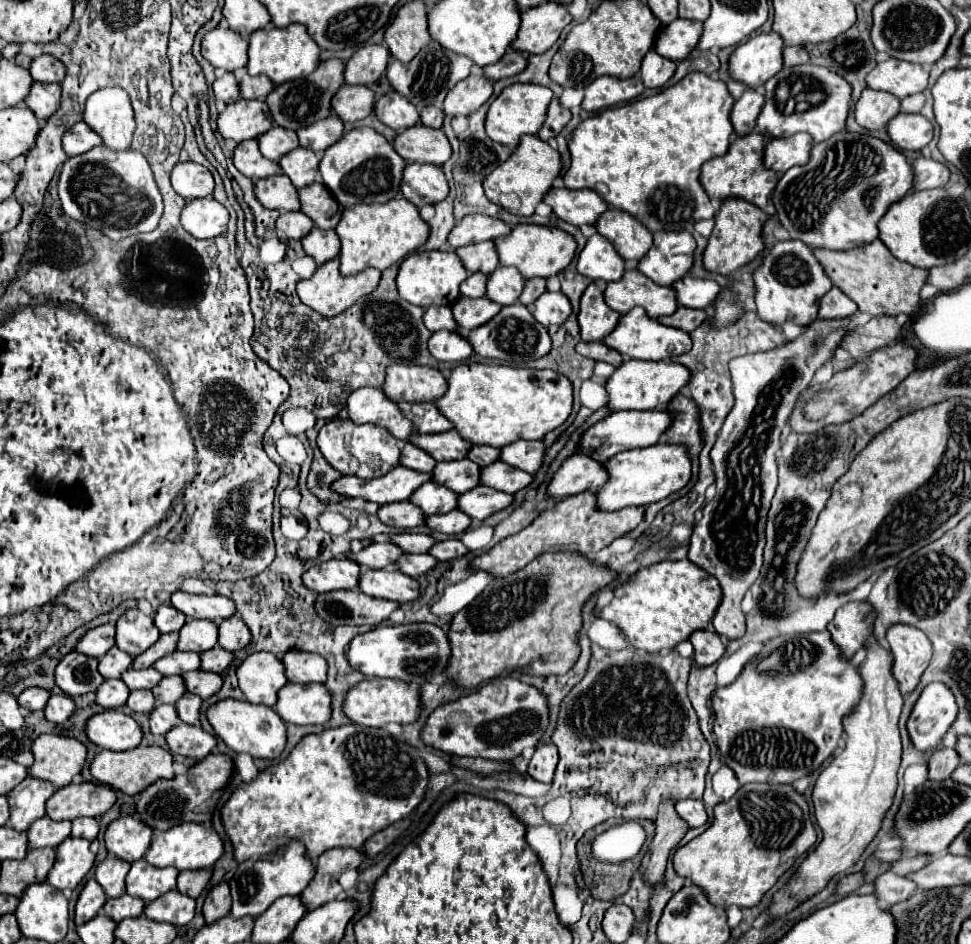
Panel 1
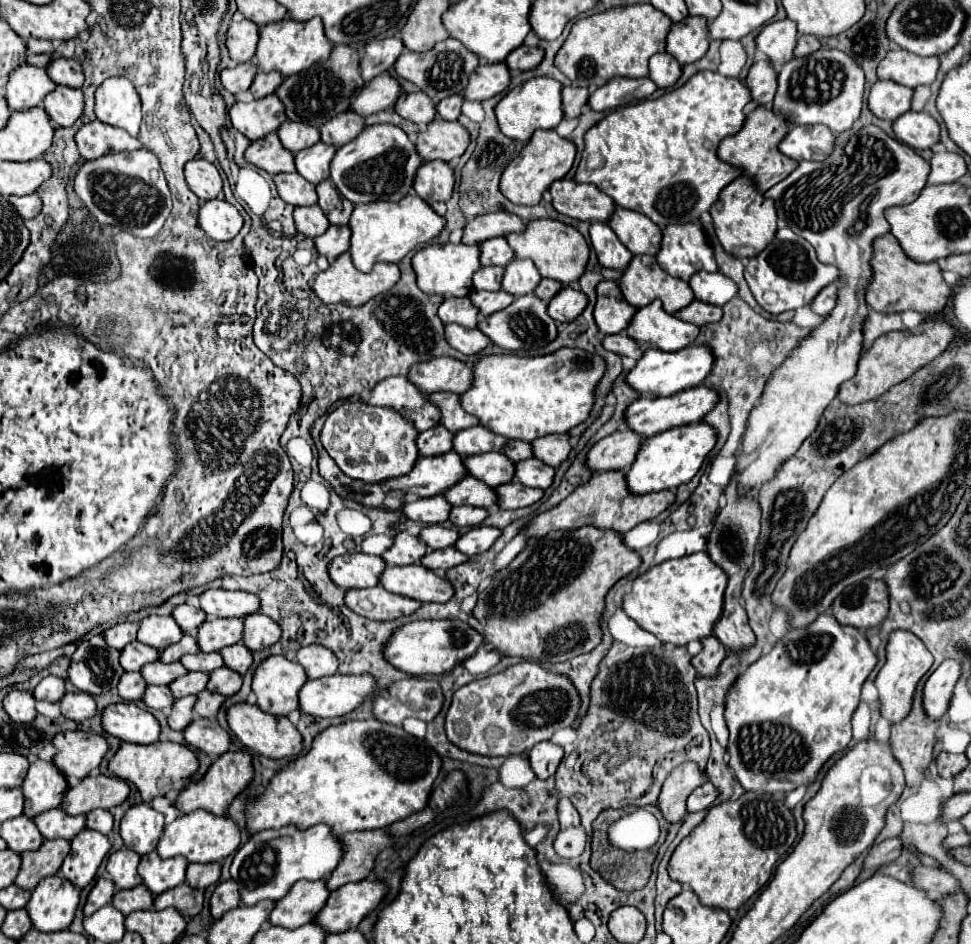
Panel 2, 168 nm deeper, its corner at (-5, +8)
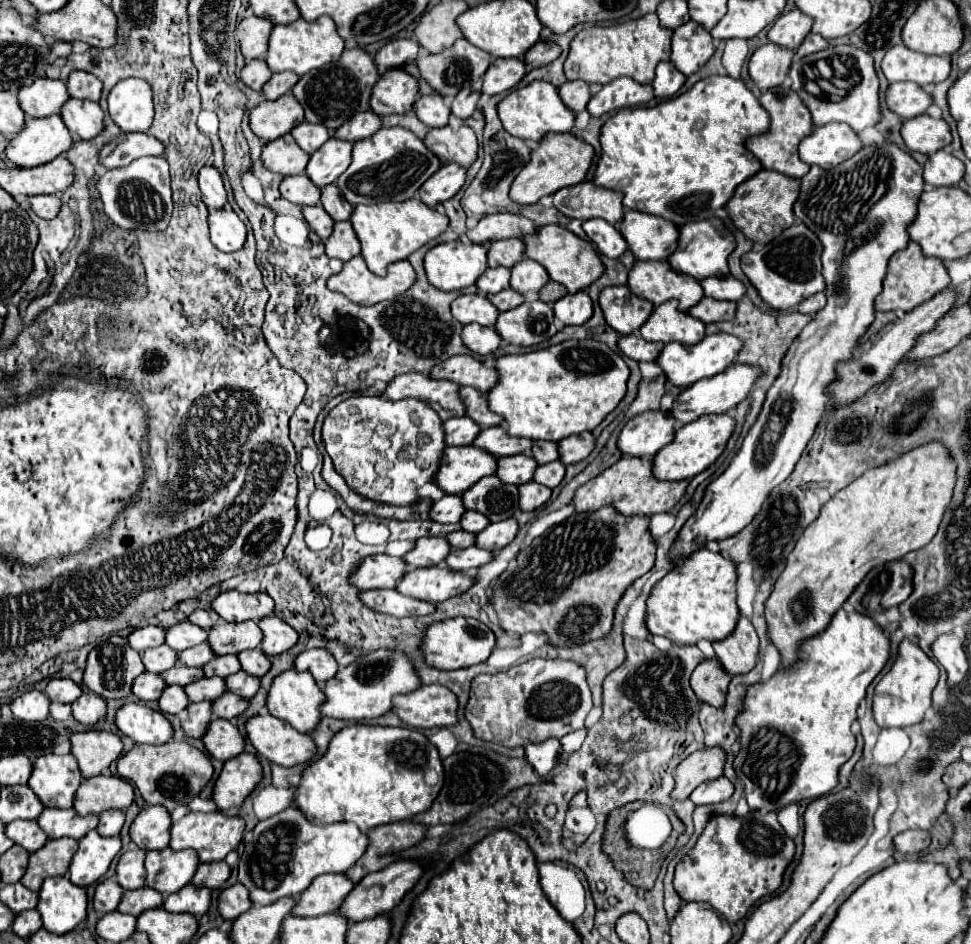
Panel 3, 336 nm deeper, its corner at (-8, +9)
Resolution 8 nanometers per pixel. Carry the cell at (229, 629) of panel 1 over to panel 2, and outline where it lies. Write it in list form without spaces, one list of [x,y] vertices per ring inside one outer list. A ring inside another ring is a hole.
[[[255,612],[243,620],[243,644],[249,650],[261,650],[279,640],[279,626],[265,614]]]

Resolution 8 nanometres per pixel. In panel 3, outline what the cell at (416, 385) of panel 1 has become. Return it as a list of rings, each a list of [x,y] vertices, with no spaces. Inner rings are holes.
[[[454,355],[448,361],[432,369],[434,379],[450,379],[458,385],[472,385],[482,393],[488,393],[498,383],[498,371],[486,367],[482,361],[470,355]]]

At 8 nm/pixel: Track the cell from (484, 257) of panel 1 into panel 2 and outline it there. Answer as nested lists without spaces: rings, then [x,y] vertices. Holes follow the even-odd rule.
[[[489,238],[479,248],[481,248],[481,264],[483,266],[491,266],[491,264],[507,266],[515,256],[505,238]]]

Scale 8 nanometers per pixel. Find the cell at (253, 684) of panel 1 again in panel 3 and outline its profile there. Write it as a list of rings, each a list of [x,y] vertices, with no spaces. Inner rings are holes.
[[[290,669],[274,679],[266,707],[274,717],[288,721],[296,731],[310,735],[320,723],[322,703],[324,693],[314,677]]]

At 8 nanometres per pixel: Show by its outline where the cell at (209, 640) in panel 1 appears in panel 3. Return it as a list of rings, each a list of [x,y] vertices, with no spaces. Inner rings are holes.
[[[220,621],[214,629],[210,629],[208,643],[216,655],[240,653],[246,649],[256,649],[262,643],[262,629],[254,621],[242,623],[226,623]]]

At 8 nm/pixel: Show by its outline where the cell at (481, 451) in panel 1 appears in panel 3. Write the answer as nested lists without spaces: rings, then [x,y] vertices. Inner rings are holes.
[[[536,441],[534,447],[532,447],[532,455],[534,455],[534,459],[536,459],[540,465],[558,461],[558,459],[560,459],[558,443],[556,443],[556,441]]]

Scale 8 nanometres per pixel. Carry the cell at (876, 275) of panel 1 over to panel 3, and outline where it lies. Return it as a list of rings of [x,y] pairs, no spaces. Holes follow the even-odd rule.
[[[910,241],[904,251],[898,251],[892,255],[888,263],[888,273],[884,277],[882,293],[876,297],[876,311],[912,311],[916,305],[928,301],[934,297],[934,293],[940,293],[950,285],[950,277],[946,273],[946,267],[940,259],[926,257],[922,249],[918,249],[918,243]]]

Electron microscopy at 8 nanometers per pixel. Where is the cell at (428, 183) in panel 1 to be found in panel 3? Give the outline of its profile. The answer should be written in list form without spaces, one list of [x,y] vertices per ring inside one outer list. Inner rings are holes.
[[[446,163],[434,177],[430,177],[422,185],[418,195],[426,205],[434,207],[454,197],[462,189],[464,181],[466,181],[466,169],[456,163]]]

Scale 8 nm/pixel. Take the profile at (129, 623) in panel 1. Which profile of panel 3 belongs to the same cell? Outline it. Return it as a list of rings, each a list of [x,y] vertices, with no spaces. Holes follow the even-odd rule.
[[[188,619],[180,621],[178,625],[174,625],[172,629],[166,631],[166,645],[170,645],[178,653],[188,647],[194,647],[206,639],[208,639],[208,633],[202,631],[202,627],[192,625]]]

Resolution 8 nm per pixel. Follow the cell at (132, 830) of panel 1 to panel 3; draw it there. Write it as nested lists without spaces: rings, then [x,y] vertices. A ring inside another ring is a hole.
[[[148,805],[134,819],[130,837],[144,851],[164,849],[170,843],[170,825],[170,813],[162,805]]]

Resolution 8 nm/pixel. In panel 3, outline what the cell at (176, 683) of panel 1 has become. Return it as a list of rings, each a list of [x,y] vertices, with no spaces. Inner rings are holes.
[[[204,677],[192,685],[186,687],[186,693],[190,697],[190,701],[216,701],[218,697],[222,697],[222,693],[226,693],[226,681],[222,677]]]

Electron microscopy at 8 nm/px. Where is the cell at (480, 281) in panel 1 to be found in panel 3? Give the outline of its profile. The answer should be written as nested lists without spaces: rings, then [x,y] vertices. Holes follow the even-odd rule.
[[[498,267],[498,269],[486,269],[486,273],[482,273],[476,281],[476,287],[480,289],[480,293],[484,295],[494,295],[504,291],[506,287],[510,287],[510,269],[506,267]]]

